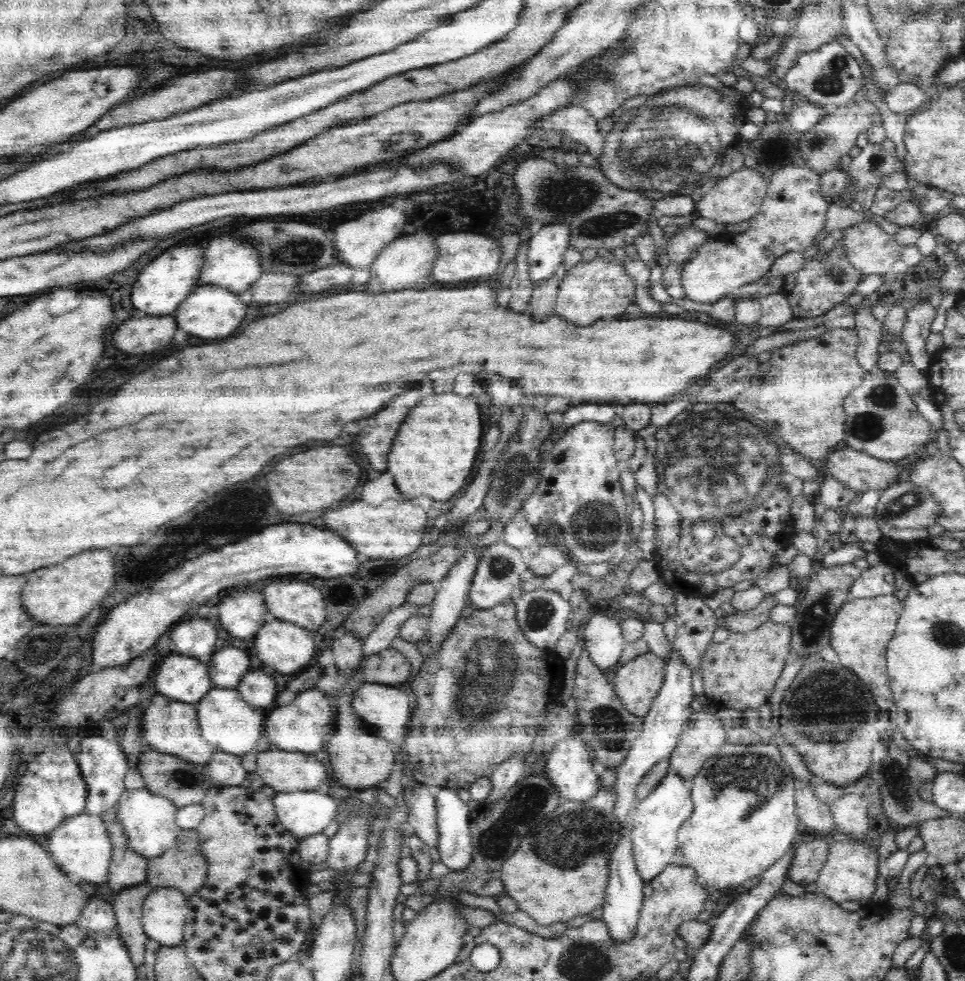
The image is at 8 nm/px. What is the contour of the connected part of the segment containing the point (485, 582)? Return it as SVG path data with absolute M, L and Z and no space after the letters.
M494 542L482 551L483 557L477 566L471 593L469 594L469 603L477 608L487 609L502 603L511 597L516 587L520 586L522 578L520 574L528 569L528 565L522 559L522 553L517 548L508 545L508 543Z

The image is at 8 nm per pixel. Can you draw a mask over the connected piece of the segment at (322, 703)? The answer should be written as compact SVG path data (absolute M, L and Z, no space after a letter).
M317 688L306 690L298 696L292 704L284 704L276 710L270 712L270 716L265 720L266 736L272 746L288 752L319 752L325 750L324 744L328 744L328 738L334 732L332 721L333 709L326 694Z

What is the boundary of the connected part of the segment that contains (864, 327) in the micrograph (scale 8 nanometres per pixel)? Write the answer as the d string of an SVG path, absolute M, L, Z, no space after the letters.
M870 307L858 308L855 313L854 330L857 332L859 346L857 349L857 362L864 372L871 371L877 366L880 359L878 348L882 344L883 321L876 319Z

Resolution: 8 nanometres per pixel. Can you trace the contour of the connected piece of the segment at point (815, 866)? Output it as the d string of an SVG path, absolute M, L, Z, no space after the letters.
M822 836L809 843L796 845L794 860L788 868L788 879L800 885L816 882L828 856L828 840Z

